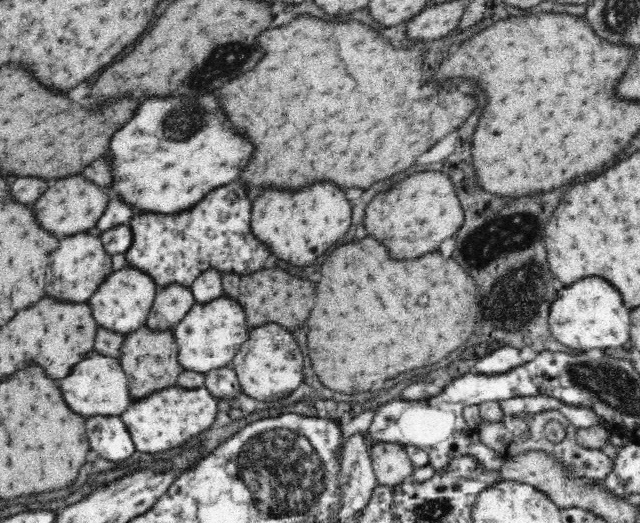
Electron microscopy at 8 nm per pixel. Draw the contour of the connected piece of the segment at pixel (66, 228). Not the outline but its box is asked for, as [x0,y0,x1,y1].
[33,173,109,239]

